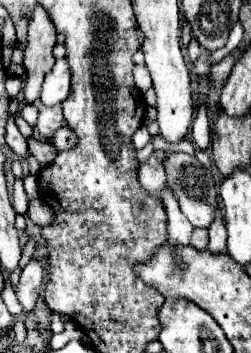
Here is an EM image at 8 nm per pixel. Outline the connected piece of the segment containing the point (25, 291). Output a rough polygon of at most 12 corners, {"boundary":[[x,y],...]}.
{"boundary":[[32,259],[16,289],[24,313],[34,311],[44,287],[46,259]]}

